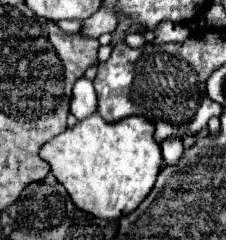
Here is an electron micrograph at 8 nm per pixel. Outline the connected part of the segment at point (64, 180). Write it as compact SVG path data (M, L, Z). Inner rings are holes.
M98 112L88 116L86 120L76 122L76 126L68 128L64 134L58 134L50 142L46 142L40 150L40 158L50 164L52 174L72 196L76 208L92 216L100 216L104 220L114 220L134 212L136 206L152 190L152 184L156 182L156 176L162 166L160 146L154 142L154 126L146 118L130 116L118 122L106 122Z

